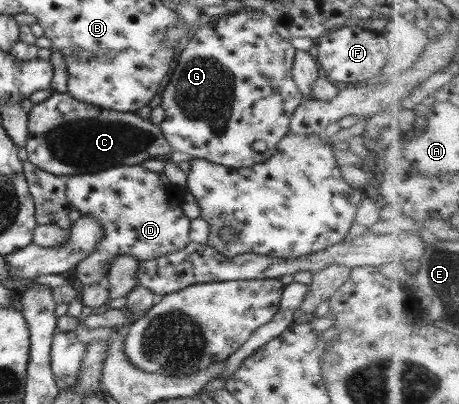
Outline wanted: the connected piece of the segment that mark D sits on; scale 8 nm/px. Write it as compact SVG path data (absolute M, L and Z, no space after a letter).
M137 164L135 166L116 166L109 167L107 170L102 170L101 172L95 172L93 174L79 174L75 173L72 175L67 175L65 177L65 194L68 205L71 209L76 210L82 216L88 214L91 218L94 218L101 227L101 238L97 241L97 244L93 247L91 253L89 253L83 260L80 260L73 268L75 270L75 278L81 282L82 287L87 287L90 284L99 284L103 280L106 280L106 270L103 266L107 264L108 258L116 256L116 254L127 254L134 256L136 261L145 262L146 260L151 260L153 258L159 258L159 256L165 256L170 252L175 252L176 250L181 250L188 243L188 228L189 219L183 215L181 211L182 195L181 187L178 185L171 184L169 181L165 181L165 176L162 173L153 173L145 170L141 165Z

